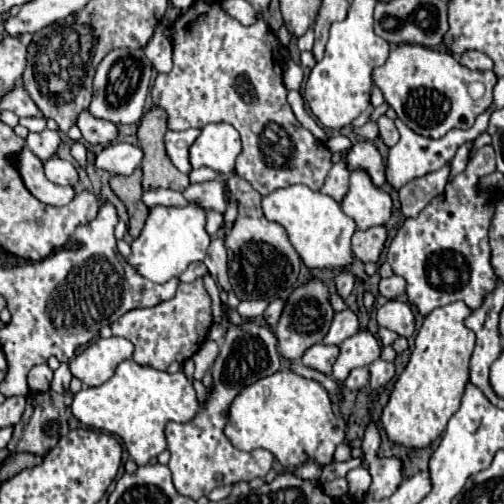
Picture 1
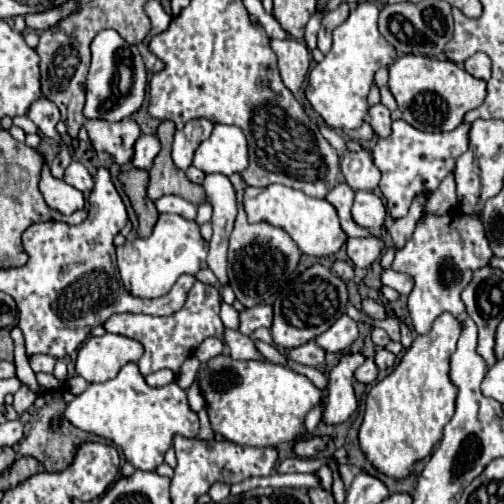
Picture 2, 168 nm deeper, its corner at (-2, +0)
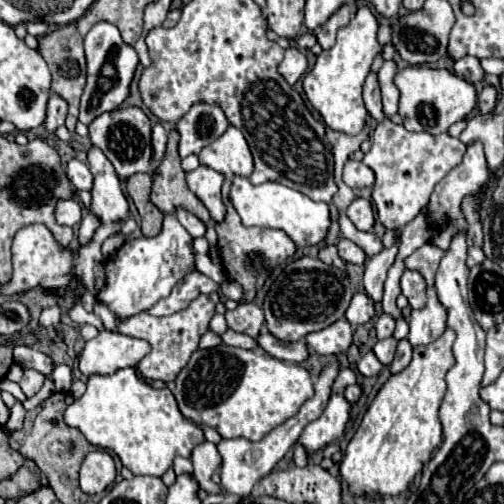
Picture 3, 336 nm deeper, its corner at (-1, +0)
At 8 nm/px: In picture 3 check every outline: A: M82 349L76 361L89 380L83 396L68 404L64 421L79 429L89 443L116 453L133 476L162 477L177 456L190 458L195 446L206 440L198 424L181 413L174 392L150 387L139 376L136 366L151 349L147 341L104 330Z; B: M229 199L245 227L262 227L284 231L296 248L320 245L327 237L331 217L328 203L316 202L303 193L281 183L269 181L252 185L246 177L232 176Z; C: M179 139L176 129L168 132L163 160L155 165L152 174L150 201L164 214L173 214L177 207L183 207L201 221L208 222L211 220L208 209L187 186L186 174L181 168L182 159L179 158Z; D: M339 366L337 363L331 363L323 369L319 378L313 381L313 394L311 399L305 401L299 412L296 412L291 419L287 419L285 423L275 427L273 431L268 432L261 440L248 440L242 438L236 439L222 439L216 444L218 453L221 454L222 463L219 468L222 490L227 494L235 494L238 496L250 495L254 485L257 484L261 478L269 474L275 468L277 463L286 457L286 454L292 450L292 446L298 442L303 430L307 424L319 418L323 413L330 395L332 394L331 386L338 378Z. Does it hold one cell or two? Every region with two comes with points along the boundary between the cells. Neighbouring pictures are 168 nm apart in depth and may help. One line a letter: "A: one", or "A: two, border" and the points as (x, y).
A: two, border (135, 368), (133, 366), (124, 366), (111, 374), (93, 374), (89, 378)
B: one
C: one
D: one

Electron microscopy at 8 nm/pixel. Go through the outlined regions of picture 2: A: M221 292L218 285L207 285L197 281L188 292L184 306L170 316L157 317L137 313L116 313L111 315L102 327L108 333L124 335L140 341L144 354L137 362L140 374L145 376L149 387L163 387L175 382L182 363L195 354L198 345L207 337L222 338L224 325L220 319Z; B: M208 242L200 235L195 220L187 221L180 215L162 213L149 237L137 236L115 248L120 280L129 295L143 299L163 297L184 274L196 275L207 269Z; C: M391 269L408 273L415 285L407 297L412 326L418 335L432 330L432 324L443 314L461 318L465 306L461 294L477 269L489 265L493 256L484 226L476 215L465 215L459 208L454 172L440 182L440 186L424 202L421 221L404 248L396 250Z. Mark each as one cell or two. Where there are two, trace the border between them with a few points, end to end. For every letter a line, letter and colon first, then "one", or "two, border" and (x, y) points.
A: two, border (175, 374), (167, 368), (160, 368), (145, 376)
B: one
C: two, border (458, 206), (454, 206), (443, 215), (429, 215), (422, 218)

